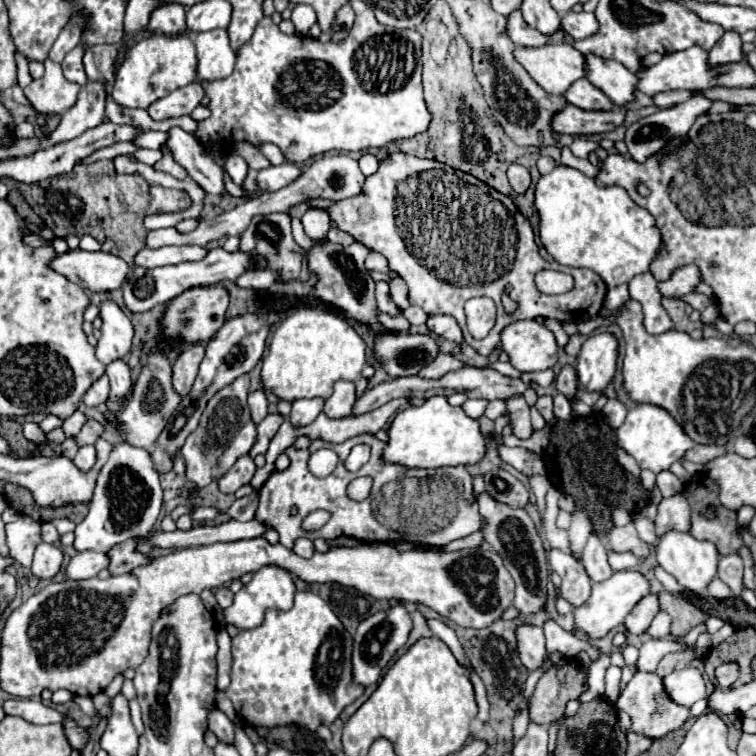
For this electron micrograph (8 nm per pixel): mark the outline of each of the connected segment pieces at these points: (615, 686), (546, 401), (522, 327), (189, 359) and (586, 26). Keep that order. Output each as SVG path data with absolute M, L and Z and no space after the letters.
M610 665L606 671L606 697L612 697L612 705L616 704L621 693L620 673L622 673L622 669L614 667L614 665Z
M542 395L542 397L538 397L538 401L536 401L536 409L544 415L544 419L548 421L550 417L552 417L552 397L550 395Z
M520 319L506 325L500 333L500 347L508 353L518 371L544 371L558 361L556 339L536 319Z
M192 345L188 347L174 363L174 389L186 397L188 391L192 389L192 383L198 375L198 365L204 359L204 345Z
M568 11L564 17L562 17L562 29L568 31L574 39L586 39L590 35L596 35L600 25L594 17L594 13L574 13L574 11Z

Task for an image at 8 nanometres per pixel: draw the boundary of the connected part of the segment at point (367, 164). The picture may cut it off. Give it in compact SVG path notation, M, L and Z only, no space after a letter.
M370 153L362 155L362 159L360 159L360 169L366 173L366 177L368 177L368 175L374 175L374 173L378 171L378 159L376 159L374 155L370 155Z

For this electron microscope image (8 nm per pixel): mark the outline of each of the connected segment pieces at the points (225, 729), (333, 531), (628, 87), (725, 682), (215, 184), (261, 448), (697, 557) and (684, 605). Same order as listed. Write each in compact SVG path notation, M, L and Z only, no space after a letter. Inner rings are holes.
M214 709L208 717L208 729L218 737L220 743L234 745L234 725L220 709Z
M356 435L346 439L344 443L330 445L320 439L312 441L306 451L286 449L286 455L290 457L290 467L286 471L274 471L268 481L264 483L260 491L260 507L256 511L256 519L280 533L280 543L286 549L292 549L296 539L338 539L338 537L354 537L360 543L416 543L416 545L428 545L428 547L442 547L450 541L464 539L472 535L474 531L484 529L484 519L478 511L476 495L472 495L472 477L464 465L456 467L442 467L442 469L406 469L396 465L384 465L380 463L382 455L382 441L378 441L374 435ZM354 445L368 445L370 447L370 461L356 473L348 473L344 469L344 461ZM318 449L332 449L338 455L338 465L332 475L320 479L314 477L308 469L308 459ZM370 475L374 485L366 501L356 503L346 497L346 485L348 481L356 477ZM290 507L298 507L296 515L290 515ZM316 509L326 509L332 517L330 521L312 533L302 531L300 523L302 519Z
M584 55L586 57L586 79L604 91L616 105L624 105L632 99L636 89L636 77L628 71L622 63L600 59L598 55Z
M722 663L718 669L716 669L716 685L718 689L728 689L736 683L740 675L740 667L738 663Z
M174 127L168 131L168 147L172 151L172 157L176 163L180 163L188 175L210 195L222 195L224 183L222 183L222 169L212 161L212 157L204 151L198 139L194 139L190 133Z
M270 413L270 415L258 425L258 441L256 441L256 447L252 447L252 451L250 451L252 457L256 457L256 455L260 455L260 453L266 453L272 437L276 435L276 431L278 431L280 425L282 425L282 419L284 419L284 417L282 417L280 413Z
M668 531L656 543L656 561L684 589L688 589L696 595L706 595L706 587L716 575L718 551L716 551L716 545L710 541L698 541L690 533L682 533L682 531Z
M662 591L658 597L660 597L660 609L672 617L670 635L674 635L674 637L686 635L692 627L696 627L698 623L702 623L706 619L706 613L702 613L696 605L688 603L686 599L682 599L678 595Z

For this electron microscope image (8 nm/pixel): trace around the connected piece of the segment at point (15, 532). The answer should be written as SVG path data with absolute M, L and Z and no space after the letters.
M20 515L16 523L6 524L6 543L12 557L26 569L32 567L32 555L42 543L41 523Z

